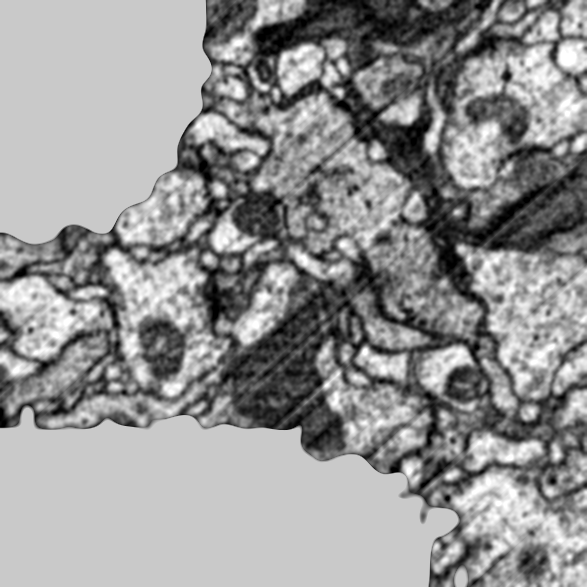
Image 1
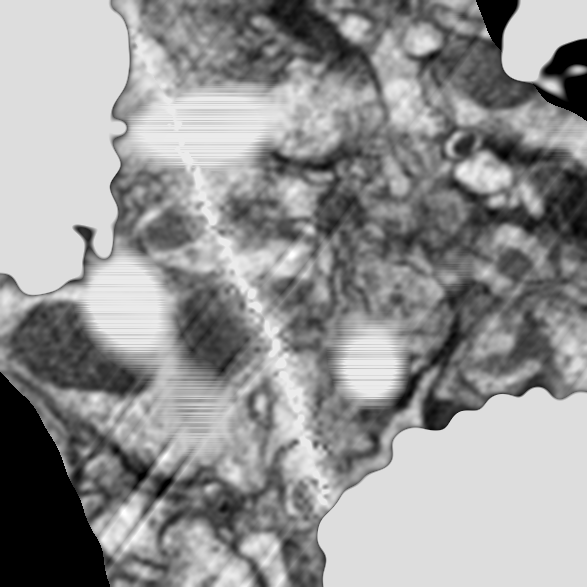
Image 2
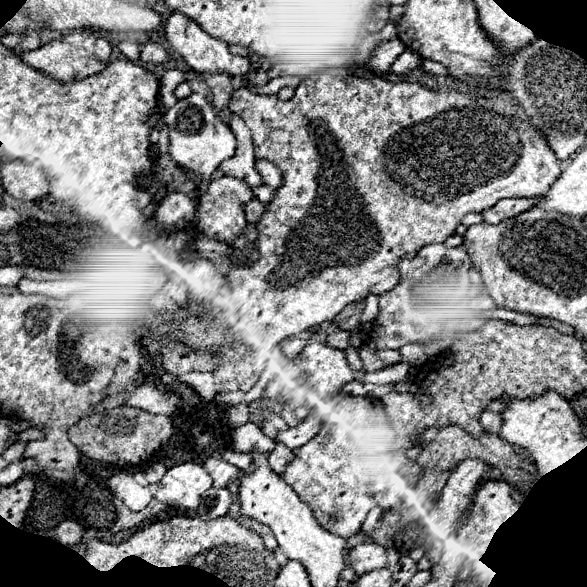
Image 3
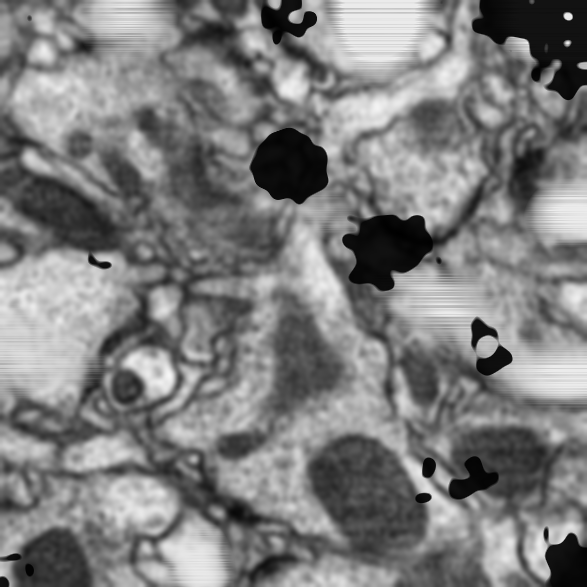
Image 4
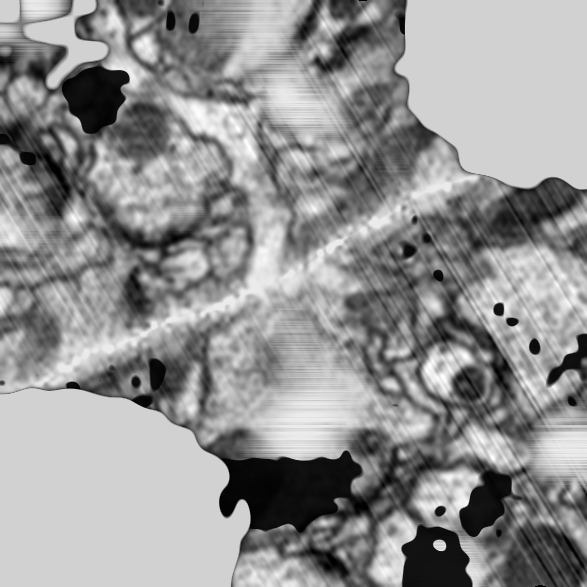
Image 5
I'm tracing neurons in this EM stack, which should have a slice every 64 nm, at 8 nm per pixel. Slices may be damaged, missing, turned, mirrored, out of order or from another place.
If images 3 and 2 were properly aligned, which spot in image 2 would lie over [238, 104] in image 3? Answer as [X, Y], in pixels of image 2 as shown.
[256, 487]

